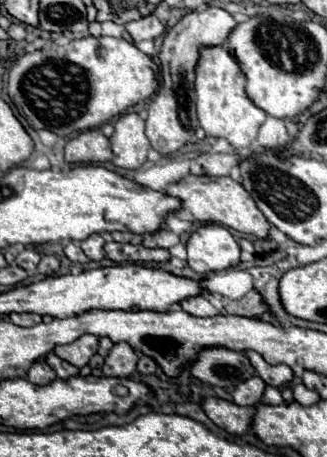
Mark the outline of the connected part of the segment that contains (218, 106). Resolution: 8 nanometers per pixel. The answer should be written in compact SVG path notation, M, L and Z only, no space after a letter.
M223 45L201 51L197 79L195 79L195 93L197 93L199 125L207 135L223 137L235 149L249 147L257 139L257 131L265 123L267 113L255 107L247 97L245 75L241 73L237 61L229 55L229 51Z

